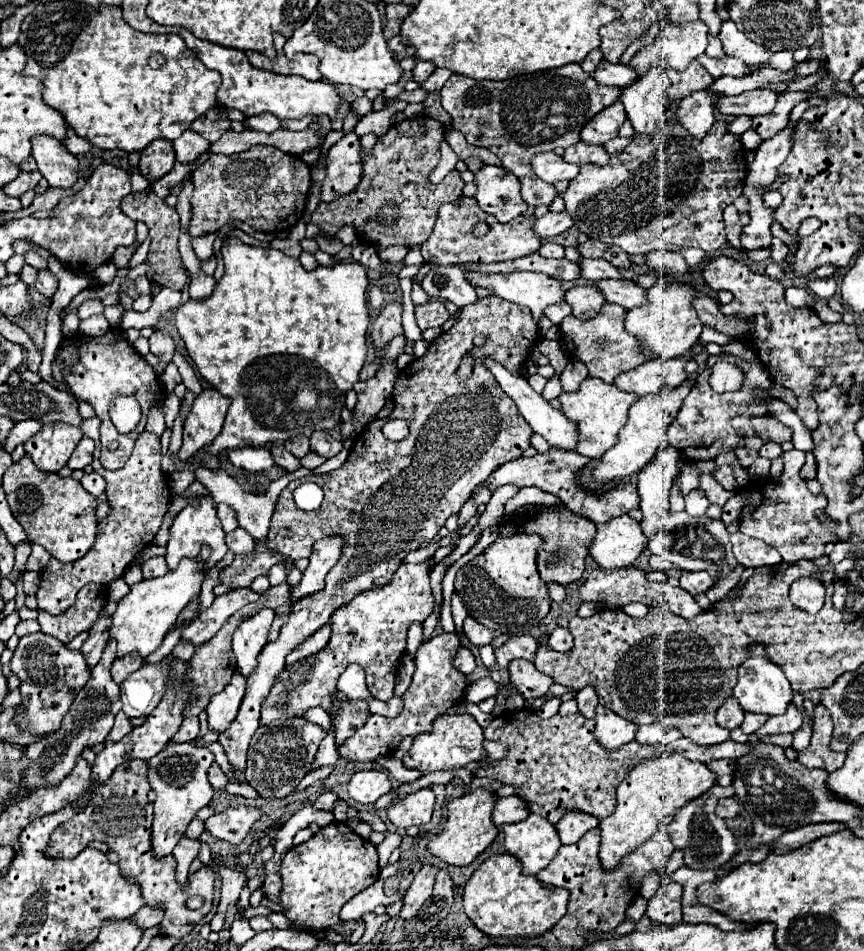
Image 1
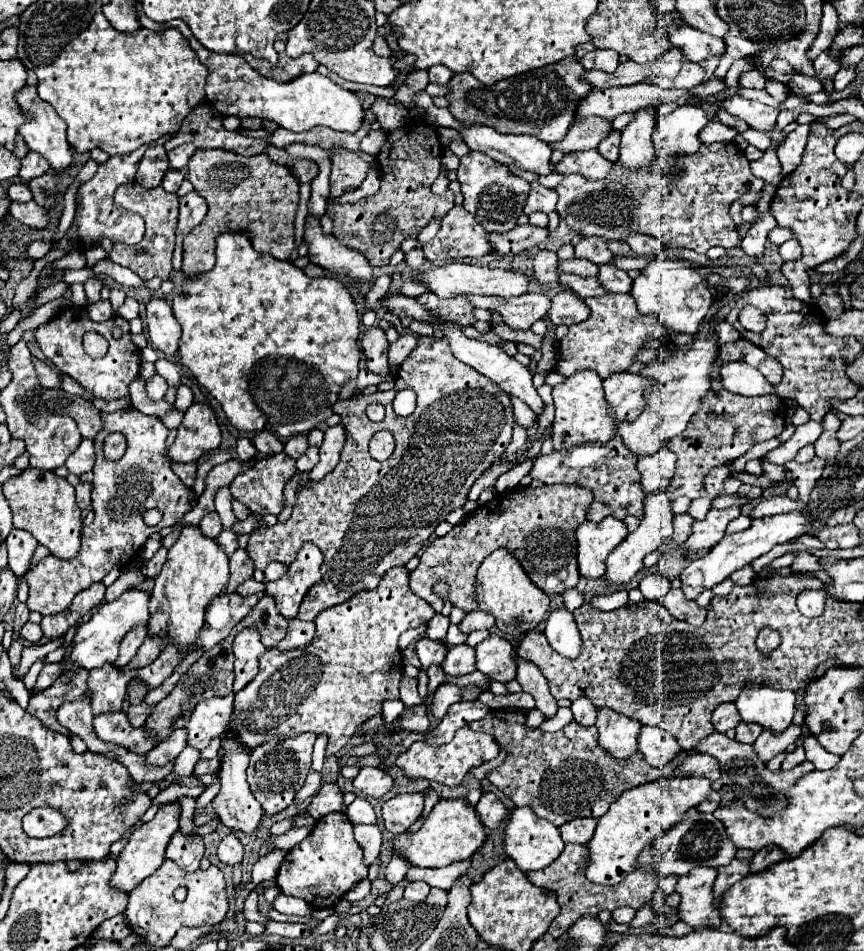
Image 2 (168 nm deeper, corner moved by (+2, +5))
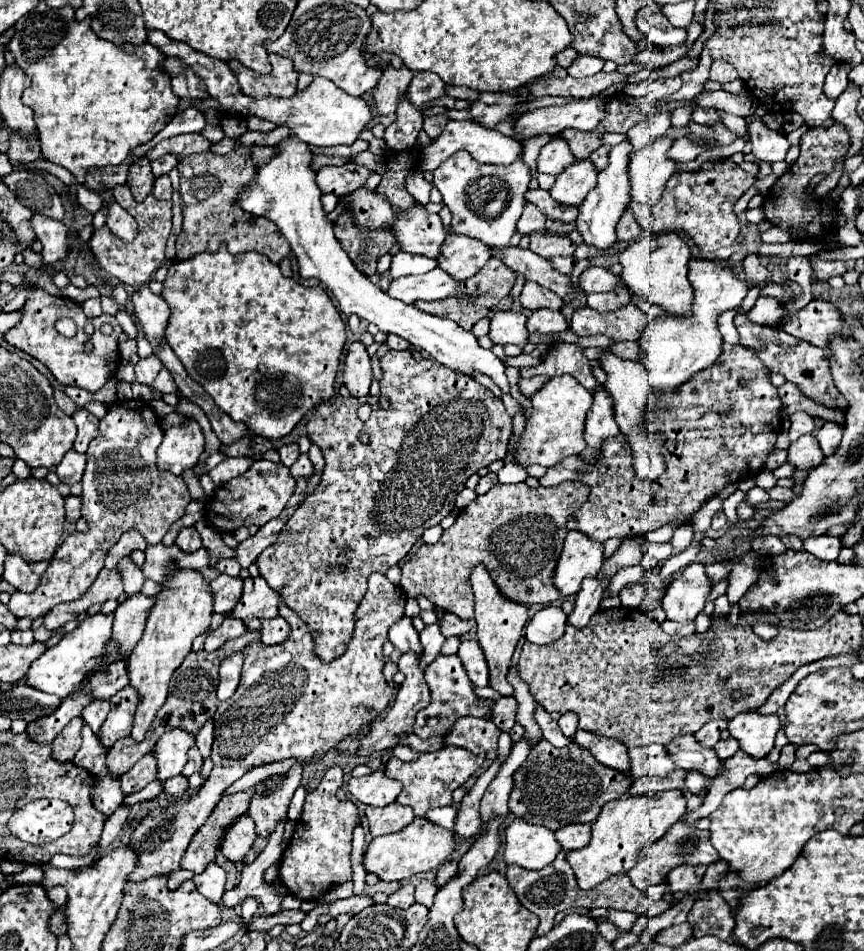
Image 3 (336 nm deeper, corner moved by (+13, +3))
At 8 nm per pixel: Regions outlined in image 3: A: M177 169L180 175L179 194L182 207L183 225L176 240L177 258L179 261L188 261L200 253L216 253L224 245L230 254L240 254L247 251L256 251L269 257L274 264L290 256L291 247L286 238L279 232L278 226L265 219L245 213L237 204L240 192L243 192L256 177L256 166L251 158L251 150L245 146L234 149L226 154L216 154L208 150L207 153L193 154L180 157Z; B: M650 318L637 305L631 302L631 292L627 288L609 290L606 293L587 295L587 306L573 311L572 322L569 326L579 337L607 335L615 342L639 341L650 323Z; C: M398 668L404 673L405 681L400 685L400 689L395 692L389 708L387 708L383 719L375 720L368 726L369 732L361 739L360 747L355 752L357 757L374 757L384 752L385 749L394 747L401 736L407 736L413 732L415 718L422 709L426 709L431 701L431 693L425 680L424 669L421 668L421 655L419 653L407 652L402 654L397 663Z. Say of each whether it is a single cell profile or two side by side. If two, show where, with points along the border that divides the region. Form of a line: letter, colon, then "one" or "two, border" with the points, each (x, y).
A: one
B: two, border (630, 301), (620, 308), (607, 312), (600, 312), (589, 305), (587, 306)
C: one

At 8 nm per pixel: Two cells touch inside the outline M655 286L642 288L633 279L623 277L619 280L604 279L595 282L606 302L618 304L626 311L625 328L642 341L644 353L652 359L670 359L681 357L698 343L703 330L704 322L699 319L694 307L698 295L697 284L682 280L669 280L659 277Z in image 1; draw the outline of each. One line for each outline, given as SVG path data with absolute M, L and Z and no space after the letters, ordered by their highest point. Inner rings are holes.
M604 279L594 283L600 295L610 304L618 304L625 311L645 303L645 288L638 286L633 279Z
M659 277L655 286L645 290L645 303L626 311L625 328L642 341L644 353L652 359L681 357L698 343L704 322L699 319L694 307L698 295L697 284L682 280L669 280Z

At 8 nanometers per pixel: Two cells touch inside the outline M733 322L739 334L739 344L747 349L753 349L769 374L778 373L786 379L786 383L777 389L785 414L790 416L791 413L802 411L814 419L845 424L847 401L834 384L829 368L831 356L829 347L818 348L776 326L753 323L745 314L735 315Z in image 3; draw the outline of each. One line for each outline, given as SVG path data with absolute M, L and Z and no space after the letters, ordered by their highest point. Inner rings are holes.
M745 314L735 315L733 322L739 334L739 344L747 349L753 349L769 374L782 375L786 381L794 383L803 395L815 403L829 409L847 409L846 398L836 389L829 368L831 356L829 347L818 348L807 341L793 337L776 326L769 327L769 325L753 323L748 317L745 317Z
M786 381L777 390L780 400L783 403L784 413L788 416L791 413L802 411L803 413L808 413L814 419L833 421L833 423L841 425L845 424L845 410L829 409L824 405L815 403L809 397L803 395L802 391L799 391L794 383Z

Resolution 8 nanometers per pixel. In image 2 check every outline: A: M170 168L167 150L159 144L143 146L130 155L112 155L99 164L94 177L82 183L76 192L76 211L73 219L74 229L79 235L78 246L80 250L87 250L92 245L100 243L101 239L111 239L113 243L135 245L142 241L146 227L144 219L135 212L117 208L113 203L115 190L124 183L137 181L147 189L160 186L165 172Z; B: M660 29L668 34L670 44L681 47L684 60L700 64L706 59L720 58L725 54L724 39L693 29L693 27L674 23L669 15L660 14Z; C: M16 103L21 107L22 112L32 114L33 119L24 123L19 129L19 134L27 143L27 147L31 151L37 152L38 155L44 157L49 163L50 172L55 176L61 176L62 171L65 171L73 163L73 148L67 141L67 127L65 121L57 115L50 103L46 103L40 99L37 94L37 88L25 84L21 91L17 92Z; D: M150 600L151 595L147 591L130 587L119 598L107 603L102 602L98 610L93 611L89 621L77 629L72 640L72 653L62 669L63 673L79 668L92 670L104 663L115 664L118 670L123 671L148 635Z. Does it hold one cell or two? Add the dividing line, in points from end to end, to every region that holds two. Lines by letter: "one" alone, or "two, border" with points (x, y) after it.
A: two, border (146, 146), (137, 164), (135, 180)
B: one
C: one
D: two, border (146, 626), (143, 623), (137, 623), (124, 635), (119, 643), (119, 650), (114, 663)

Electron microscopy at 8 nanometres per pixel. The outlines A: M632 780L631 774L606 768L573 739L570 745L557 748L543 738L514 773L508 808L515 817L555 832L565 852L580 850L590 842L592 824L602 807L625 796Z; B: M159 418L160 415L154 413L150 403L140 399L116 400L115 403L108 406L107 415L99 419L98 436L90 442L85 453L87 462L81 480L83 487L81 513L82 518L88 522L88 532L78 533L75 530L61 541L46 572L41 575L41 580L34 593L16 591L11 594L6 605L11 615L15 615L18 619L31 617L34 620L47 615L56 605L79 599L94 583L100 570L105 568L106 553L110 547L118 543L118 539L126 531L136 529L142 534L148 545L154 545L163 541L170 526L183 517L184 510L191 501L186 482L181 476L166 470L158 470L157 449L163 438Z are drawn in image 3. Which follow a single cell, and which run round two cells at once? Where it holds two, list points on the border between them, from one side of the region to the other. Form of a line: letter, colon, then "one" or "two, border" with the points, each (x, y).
A: two, border (591, 824), (589, 822), (571, 823), (554, 831)
B: one

